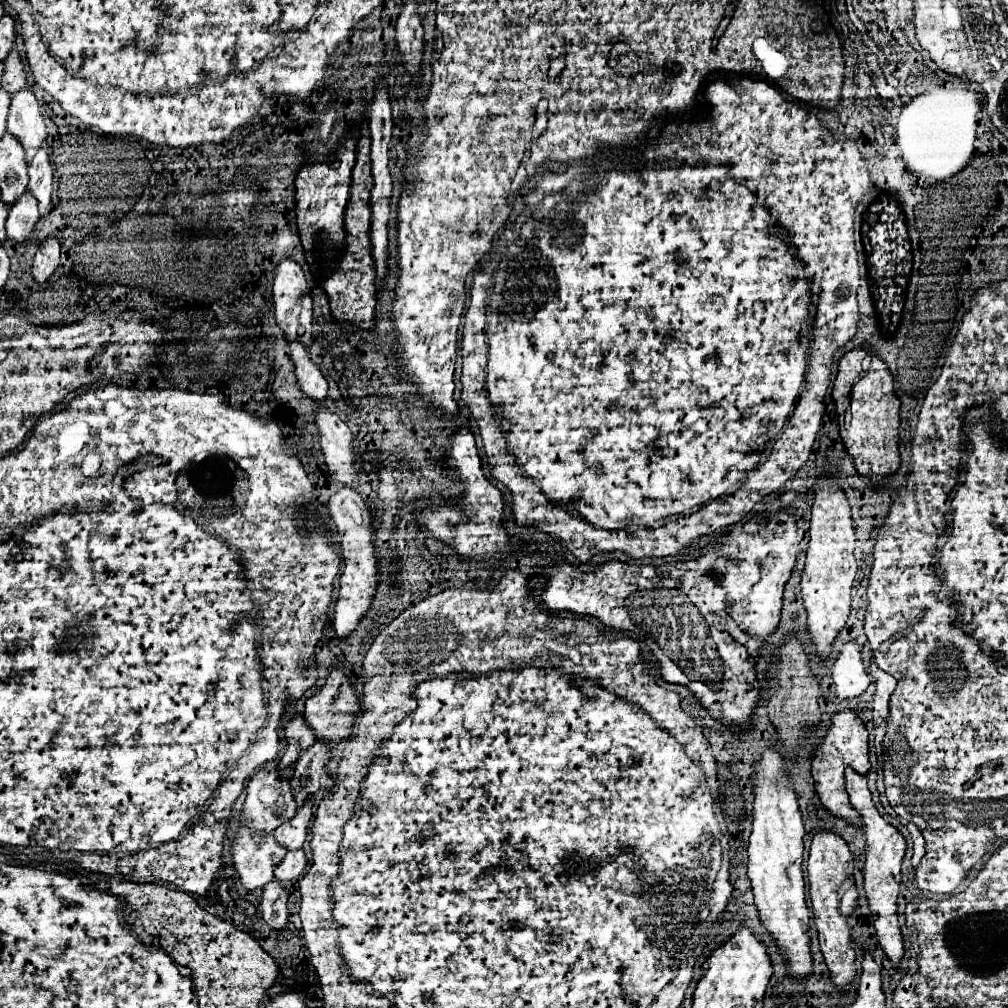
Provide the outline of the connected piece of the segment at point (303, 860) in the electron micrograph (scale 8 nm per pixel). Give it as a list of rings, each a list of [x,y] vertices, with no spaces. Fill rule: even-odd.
[[[303,848],[299,850],[289,850],[283,862],[275,868],[275,878],[277,880],[295,880],[303,874],[307,868],[307,854]]]

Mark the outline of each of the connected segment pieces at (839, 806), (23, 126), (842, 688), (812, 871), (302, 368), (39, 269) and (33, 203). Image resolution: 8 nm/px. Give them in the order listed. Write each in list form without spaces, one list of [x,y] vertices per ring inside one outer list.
[[[851,708],[839,710],[833,714],[831,724],[829,724],[825,736],[821,738],[821,744],[815,748],[815,754],[811,758],[811,768],[813,768],[811,772],[815,778],[815,790],[821,798],[821,802],[825,804],[825,808],[831,810],[833,816],[845,818],[851,824],[861,824],[859,816],[851,808],[849,796],[845,792],[845,776],[843,776],[845,766],[851,766],[859,774],[867,774],[871,768],[869,758],[867,758],[867,730],[865,730],[861,718],[857,716],[857,712]]]
[[[23,88],[11,96],[7,132],[11,132],[21,142],[27,162],[31,162],[37,148],[45,144],[45,122],[39,110],[39,102],[29,88]]]
[[[847,640],[843,644],[839,658],[833,664],[833,682],[839,700],[861,696],[869,686],[871,676],[865,672],[861,650],[855,640]]]
[[[821,830],[813,836],[809,860],[807,860],[807,876],[809,876],[809,898],[813,906],[815,926],[819,932],[819,944],[825,958],[825,964],[831,972],[837,988],[847,990],[855,976],[855,952],[849,942],[849,926],[847,918],[853,914],[857,890],[853,882],[853,854],[847,848],[847,842],[829,830]]]
[[[287,342],[287,344],[289,344],[289,356],[295,364],[295,374],[297,374],[301,390],[313,400],[325,398],[327,396],[327,380],[323,378],[321,370],[311,362],[307,346],[303,346],[299,342]]]
[[[47,236],[39,244],[31,268],[35,282],[45,282],[55,272],[55,268],[59,266],[59,254],[61,254],[61,244],[55,236]]]
[[[25,190],[9,208],[7,236],[11,240],[17,240],[17,242],[27,240],[37,220],[39,220],[37,200],[35,200],[35,196],[29,190]]]

